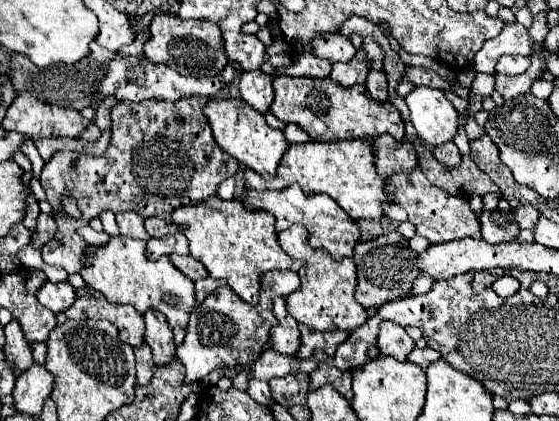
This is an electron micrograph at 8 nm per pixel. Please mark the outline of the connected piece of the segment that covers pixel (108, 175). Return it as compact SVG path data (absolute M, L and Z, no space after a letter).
M206 96L180 98L178 102L146 100L118 102L114 106L114 130L108 150L102 156L86 156L60 150L44 166L40 184L48 202L62 204L62 198L74 198L82 220L96 218L102 210L134 210L144 218L158 216L172 222L170 214L178 206L206 202L214 196L220 182L238 172L238 162L230 158L212 136L202 106Z

